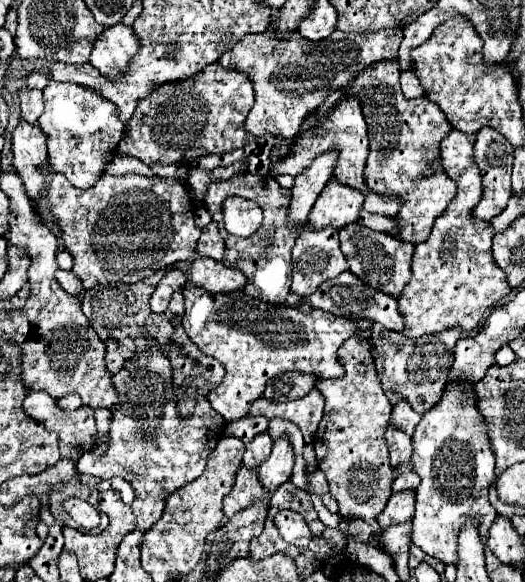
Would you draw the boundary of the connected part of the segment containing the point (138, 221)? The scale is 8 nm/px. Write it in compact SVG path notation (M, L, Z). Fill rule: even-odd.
M53 174L45 200L85 290L97 284L135 284L169 264L195 256L201 228L193 220L195 202L177 178L103 174L93 188L79 190L63 174Z

